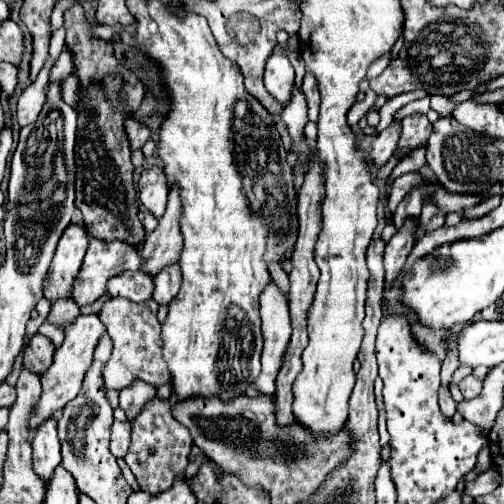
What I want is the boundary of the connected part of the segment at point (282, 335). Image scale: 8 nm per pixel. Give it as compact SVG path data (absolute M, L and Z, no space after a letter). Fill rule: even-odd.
M275 282L267 284L263 294L259 296L259 314L261 314L261 330L263 330L265 346L263 346L263 354L261 354L261 374L255 378L253 388L257 392L261 392L263 396L273 396L275 394L275 378L277 378L279 368L283 364L283 358L285 358L285 352L287 352L287 344L289 344L289 336L291 336L289 302L287 302L285 294L281 292L281 288L275 286Z

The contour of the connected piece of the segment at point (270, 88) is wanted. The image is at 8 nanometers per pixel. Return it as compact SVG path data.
M273 54L265 66L265 88L267 88L267 92L281 106L287 106L287 100L291 100L293 86L295 86L295 70L293 70L291 62L281 54Z

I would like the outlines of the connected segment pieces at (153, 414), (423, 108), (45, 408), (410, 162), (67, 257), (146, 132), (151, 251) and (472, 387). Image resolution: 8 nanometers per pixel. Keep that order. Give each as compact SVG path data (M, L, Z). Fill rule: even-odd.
M153 398L141 410L141 414L135 418L131 446L129 446L129 452L125 454L125 462L131 468L131 472L135 474L139 488L143 492L159 494L159 492L165 492L167 488L171 488L173 480L183 474L183 470L187 468L187 456L189 456L191 446L193 446L193 440L191 440L187 428L183 428L171 416L169 402Z
M429 96L405 104L401 110L395 112L393 120L403 120L405 116L411 116L411 114L427 114L427 112L429 112Z
M89 314L89 316L77 316L75 322L71 324L71 328L65 330L65 340L63 344L55 350L53 356L53 364L47 368L47 372L41 372L41 386L43 392L39 396L39 404L35 404L35 412L31 414L31 432L35 432L45 420L49 420L55 412L59 412L71 398L75 398L79 394L83 376L87 372L87 366L91 366L93 360L93 350L99 342L99 338L105 334L107 330L103 328L103 322L99 320L97 314Z
M426 145L420 146L415 149L409 156L399 160L397 165L392 171L392 174L387 180L387 186L385 186L385 198L389 198L389 188L391 188L391 180L395 180L397 177L409 173L420 171L426 165Z
M71 222L57 244L51 268L43 280L43 294L47 300L55 302L57 298L69 298L75 274L79 272L83 256L87 252L87 244L89 238L85 228Z
M129 118L129 120L125 122L125 130L127 130L129 142L131 142L131 150L143 148L143 144L145 144L145 142L149 140L149 136L151 136L151 130L149 130L145 124L141 124L141 122L133 120L133 118Z
M171 190L165 216L159 220L159 226L147 236L141 248L141 256L143 256L141 272L147 272L155 278L161 270L179 262L179 256L183 250L179 216L181 216L179 190L177 192Z
M467 376L467 378L463 378L463 380L459 382L459 390L463 392L465 400L471 400L475 398L475 396L479 396L481 388L483 388L483 380L477 378L477 376Z

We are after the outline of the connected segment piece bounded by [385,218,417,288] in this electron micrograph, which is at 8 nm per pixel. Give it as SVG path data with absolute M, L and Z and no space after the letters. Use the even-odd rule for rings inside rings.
M407 218L401 230L397 230L397 234L385 246L385 288L391 288L397 276L401 274L405 260L413 250L413 242L415 242L413 232L415 230L417 230L415 220Z

